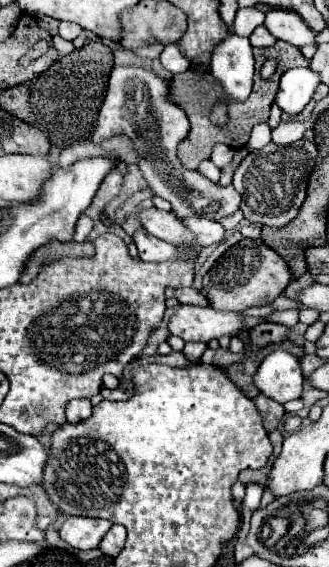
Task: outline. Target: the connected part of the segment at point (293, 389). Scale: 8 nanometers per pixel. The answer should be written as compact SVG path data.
M283 349L269 353L255 373L255 385L263 395L279 403L299 399L303 391L303 373L299 359Z

